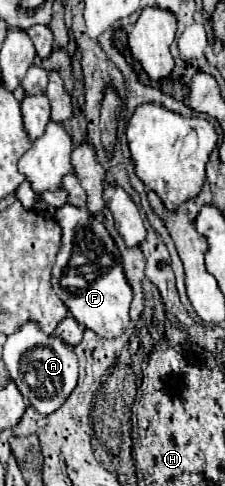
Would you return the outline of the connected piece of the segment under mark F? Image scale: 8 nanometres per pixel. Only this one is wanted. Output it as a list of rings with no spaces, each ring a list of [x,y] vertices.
[[[63,205],[57,209],[55,221],[63,229],[63,245],[53,265],[53,289],[57,297],[67,305],[71,315],[99,337],[115,339],[127,329],[129,303],[133,291],[123,275],[123,265],[115,241],[109,237],[103,221],[91,217],[87,209],[75,209]]]

